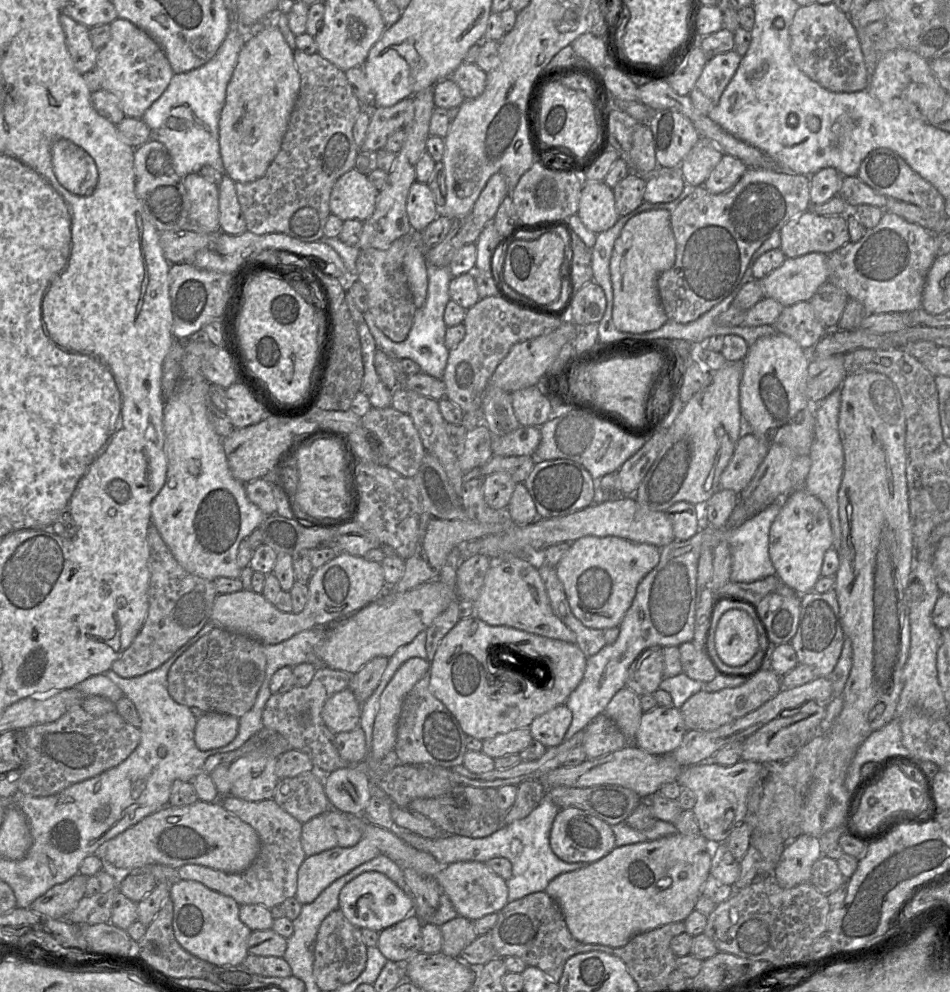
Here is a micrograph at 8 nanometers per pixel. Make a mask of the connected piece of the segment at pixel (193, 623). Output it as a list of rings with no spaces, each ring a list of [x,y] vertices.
[[[150,524],[148,528],[148,546],[150,554],[148,613],[139,633],[136,635],[130,646],[122,653],[120,658],[112,663],[111,666],[113,672],[124,678],[143,675],[155,670],[165,663],[210,620],[213,603],[217,596],[214,581],[190,574],[182,568],[153,524]]]

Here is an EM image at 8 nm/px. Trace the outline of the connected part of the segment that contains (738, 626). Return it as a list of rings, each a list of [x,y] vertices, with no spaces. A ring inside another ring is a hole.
[[[743,610],[726,611],[718,621],[714,643],[717,656],[722,663],[722,665],[718,665],[721,669],[741,668],[741,665],[747,663],[758,649],[757,630],[751,617]]]

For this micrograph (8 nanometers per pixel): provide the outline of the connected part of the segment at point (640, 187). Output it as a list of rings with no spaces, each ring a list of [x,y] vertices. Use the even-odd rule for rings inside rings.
[[[629,173],[614,188],[615,207],[620,216],[637,209],[644,202],[646,179]]]

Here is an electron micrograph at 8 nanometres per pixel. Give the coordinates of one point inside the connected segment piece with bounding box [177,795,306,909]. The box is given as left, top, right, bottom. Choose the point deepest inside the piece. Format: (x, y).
(271, 878)

